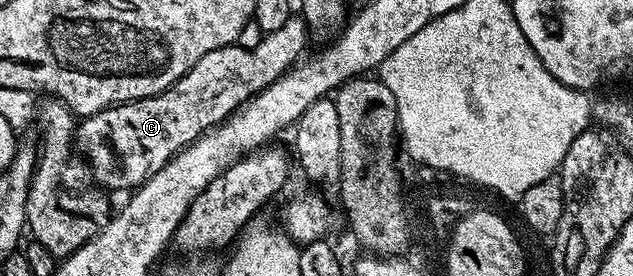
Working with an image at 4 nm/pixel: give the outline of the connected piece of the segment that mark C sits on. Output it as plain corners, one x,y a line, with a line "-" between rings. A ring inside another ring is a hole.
293,18
273,32
265,32
254,49
243,49
238,43
228,44
225,48
210,50
191,70
178,82
171,84
167,90
157,96
147,96
144,100
132,100
129,104
113,104
92,116
83,117
79,121
74,137
74,148
86,161
90,175
99,187
105,190
112,188
128,188
135,190
147,182
166,166
169,159
179,154
188,144
192,144
201,135
223,123
264,88
270,87
274,81
287,72
303,57
304,43
309,33
303,19
-
112,160
120,167
120,172
112,172

